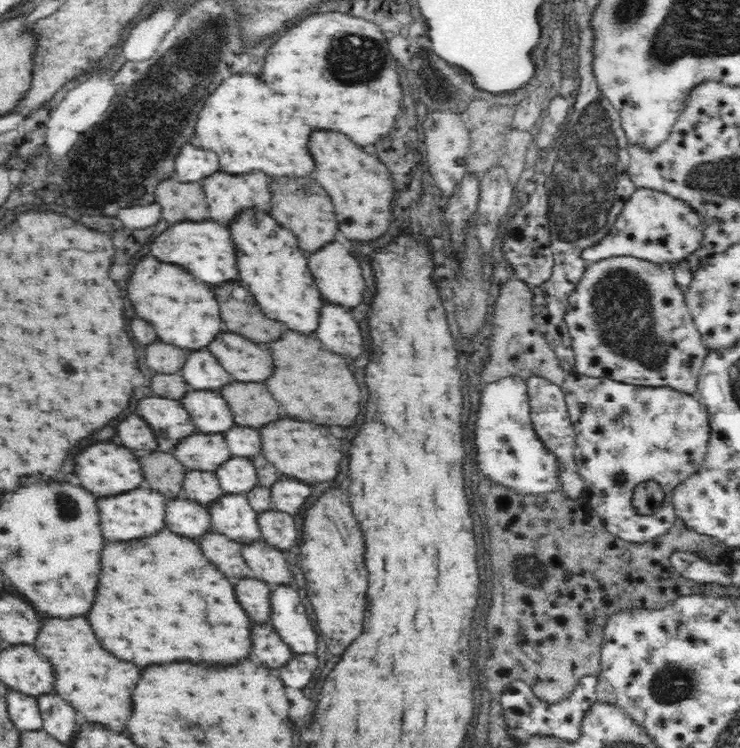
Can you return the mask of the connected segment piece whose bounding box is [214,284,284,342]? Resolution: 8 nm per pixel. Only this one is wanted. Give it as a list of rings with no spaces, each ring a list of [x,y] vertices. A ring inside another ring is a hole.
[[[224,284],[220,288],[214,288],[214,292],[218,294],[218,302],[222,308],[222,320],[228,324],[228,330],[238,332],[250,338],[252,342],[274,342],[284,334],[280,332],[278,322],[270,322],[262,314],[260,306],[256,306],[248,288],[238,286],[238,284]],[[274,328],[278,328],[278,332],[272,332]]]

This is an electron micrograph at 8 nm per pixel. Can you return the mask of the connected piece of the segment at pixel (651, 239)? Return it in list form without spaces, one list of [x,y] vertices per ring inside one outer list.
[[[635,187],[604,238],[587,246],[581,256],[587,264],[612,256],[634,256],[656,264],[679,264],[704,245],[706,226],[704,215],[684,199],[670,196],[666,191]]]

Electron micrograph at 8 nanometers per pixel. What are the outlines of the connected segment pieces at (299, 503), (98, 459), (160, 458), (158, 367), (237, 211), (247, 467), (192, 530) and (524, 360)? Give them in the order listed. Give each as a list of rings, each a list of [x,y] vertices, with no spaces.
[[[280,480],[272,486],[272,500],[278,511],[286,514],[296,514],[302,510],[302,506],[308,502],[312,494],[312,488],[298,482],[298,480]]]
[[[96,444],[96,446],[90,446],[84,452],[80,452],[76,458],[76,472],[82,480],[82,484],[90,492],[98,492],[98,494],[94,494],[96,498],[114,496],[114,494],[122,494],[122,492],[140,488],[140,484],[144,480],[138,456],[130,448],[116,446],[116,444]]]
[[[154,452],[142,458],[146,480],[150,482],[150,488],[164,492],[164,496],[178,496],[182,492],[186,468],[176,460],[174,454],[166,452]]]
[[[154,342],[146,346],[146,362],[150,368],[154,368],[160,374],[174,374],[178,372],[188,358],[188,350],[180,350],[176,346]]]
[[[218,172],[210,176],[204,182],[204,192],[206,192],[206,202],[210,206],[210,216],[214,222],[230,226],[244,210],[256,210],[256,212],[266,212],[272,202],[272,192],[270,192],[270,178],[266,174],[246,174],[246,176],[232,176],[226,172]]]
[[[232,458],[230,462],[226,462],[226,466],[216,470],[216,474],[220,478],[222,489],[228,494],[246,495],[258,487],[256,468],[246,458]]]
[[[172,500],[170,502],[170,510],[166,510],[166,526],[186,538],[202,538],[204,532],[212,530],[212,520],[210,520],[210,512],[206,506],[190,502],[190,500]]]
[[[510,278],[502,285],[500,296],[492,307],[493,314],[488,319],[491,327],[490,346],[487,349],[489,360],[480,373],[481,385],[506,376],[520,376],[526,381],[532,374],[544,376],[558,386],[566,380],[569,372],[560,367],[556,353],[533,320],[537,293],[535,287],[520,278]]]

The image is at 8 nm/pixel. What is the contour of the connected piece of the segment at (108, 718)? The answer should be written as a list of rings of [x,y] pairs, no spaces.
[[[50,618],[42,626],[42,634],[38,636],[36,650],[54,664],[58,682],[58,694],[68,700],[78,712],[88,716],[90,722],[106,724],[110,730],[124,732],[128,720],[132,716],[132,692],[140,680],[140,670],[132,662],[124,662],[112,656],[102,644],[96,640],[90,622],[84,618]]]

